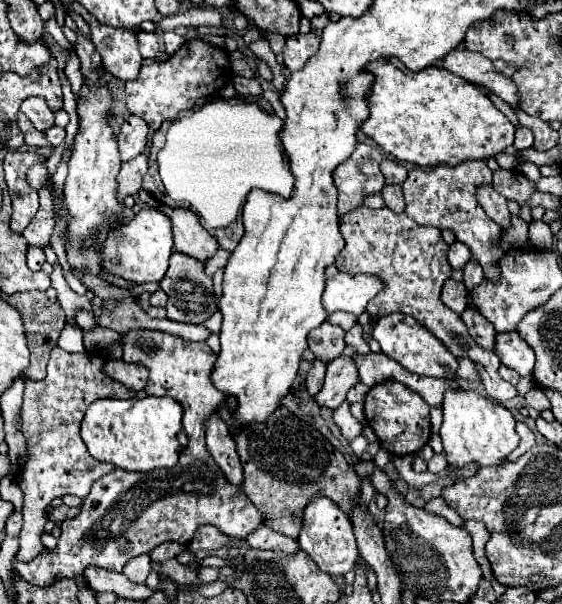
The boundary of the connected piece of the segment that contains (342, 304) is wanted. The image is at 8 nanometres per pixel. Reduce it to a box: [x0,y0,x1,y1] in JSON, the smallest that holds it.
[323,273,385,317]

